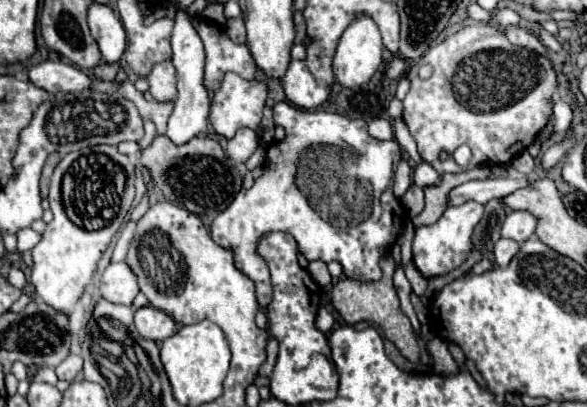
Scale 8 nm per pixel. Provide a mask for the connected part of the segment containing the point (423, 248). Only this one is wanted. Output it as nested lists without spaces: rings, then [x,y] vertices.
[[[466,201],[458,207],[450,207],[446,205],[442,217],[428,227],[420,227],[416,229],[416,237],[412,243],[412,261],[416,265],[416,269],[426,277],[436,277],[436,275],[444,275],[456,267],[460,267],[472,253],[472,233],[474,227],[478,225],[478,221],[482,219],[484,207],[476,201]]]

